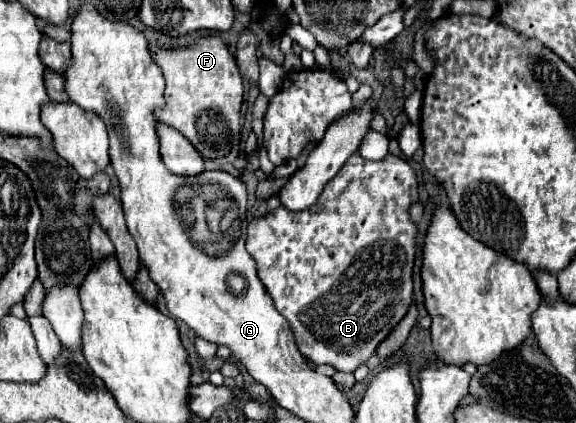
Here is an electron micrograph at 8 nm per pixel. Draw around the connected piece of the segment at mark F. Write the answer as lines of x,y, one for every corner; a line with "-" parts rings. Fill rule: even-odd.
220,34
200,36
188,46
166,50
158,42
150,42
150,52
166,78
166,104
154,110
158,122
164,122
182,132
202,158
222,158
230,152
240,132
242,108
242,76
236,60
230,54

